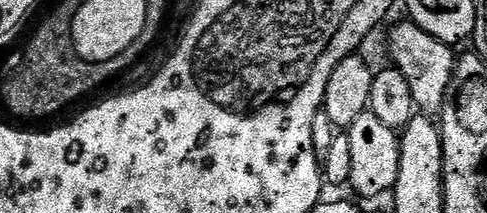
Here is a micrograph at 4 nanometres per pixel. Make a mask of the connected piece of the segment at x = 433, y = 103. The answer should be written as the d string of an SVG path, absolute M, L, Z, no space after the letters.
M413 21L405 22L396 24L390 31L390 55L394 58L393 66L404 77L404 81L408 81L415 108L427 116L434 117L441 112L448 85L452 81L456 62L455 48L432 37Z

